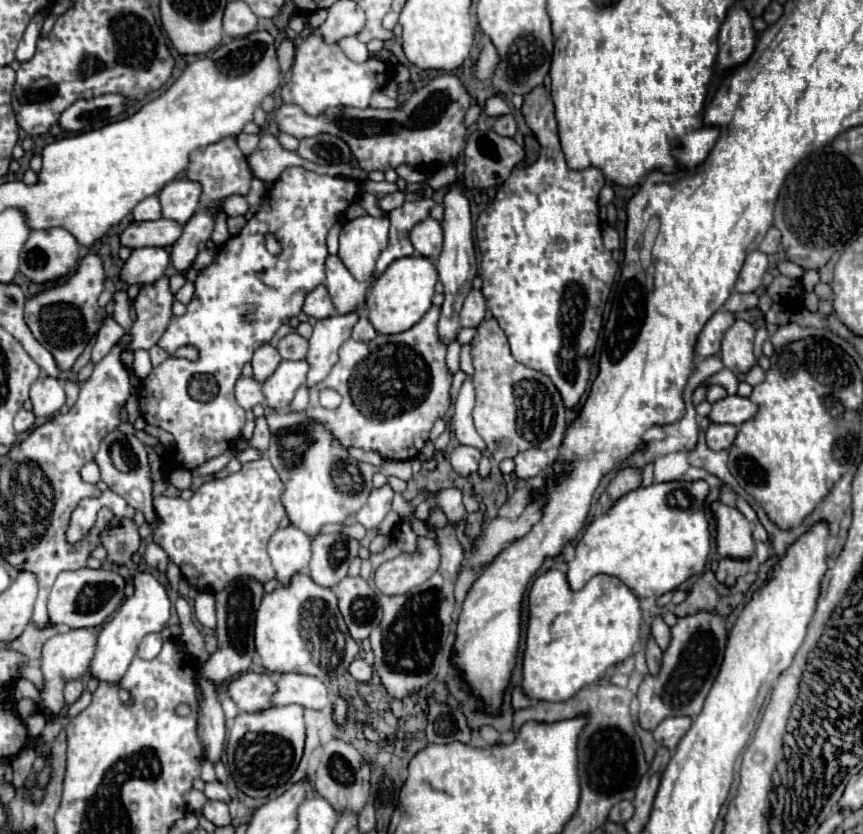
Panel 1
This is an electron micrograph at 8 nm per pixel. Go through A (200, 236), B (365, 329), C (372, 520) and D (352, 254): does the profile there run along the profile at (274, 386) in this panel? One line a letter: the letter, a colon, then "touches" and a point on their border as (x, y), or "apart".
A: apart
B: apart
C: apart
D: apart

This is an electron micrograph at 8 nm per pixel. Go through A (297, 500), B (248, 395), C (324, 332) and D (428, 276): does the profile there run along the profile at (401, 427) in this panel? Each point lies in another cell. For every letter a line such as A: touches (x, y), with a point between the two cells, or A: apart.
A: touches (320, 423)
B: apart
C: touches (334, 363)
D: touches (409, 328)

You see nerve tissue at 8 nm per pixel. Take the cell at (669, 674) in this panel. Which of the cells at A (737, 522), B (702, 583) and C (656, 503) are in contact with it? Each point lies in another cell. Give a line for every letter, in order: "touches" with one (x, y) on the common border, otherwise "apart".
A: apart
B: touches (701, 610)
C: apart

